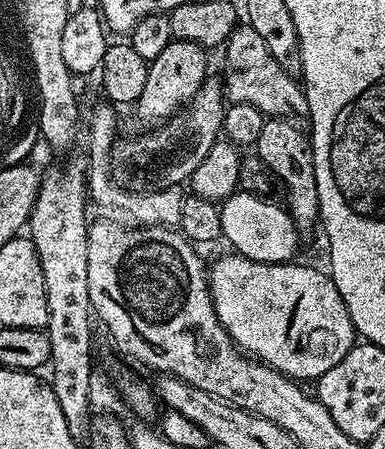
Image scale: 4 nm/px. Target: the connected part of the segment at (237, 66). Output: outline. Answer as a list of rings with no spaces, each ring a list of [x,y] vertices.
[[[246,22],[241,23],[229,34],[227,44],[223,45],[223,52],[222,87],[225,97],[231,103],[249,104],[264,113],[265,117],[278,120],[295,121],[296,116],[303,117],[307,113],[308,103],[303,87],[298,83],[297,77],[292,77],[288,73],[291,71],[280,64],[274,54],[270,54],[266,42],[262,42],[261,36],[258,35],[258,30],[254,30]]]

